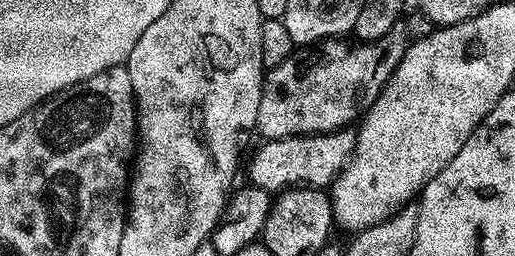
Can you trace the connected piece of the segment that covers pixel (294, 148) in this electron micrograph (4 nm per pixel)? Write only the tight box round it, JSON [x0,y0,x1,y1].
[248,130,354,194]

